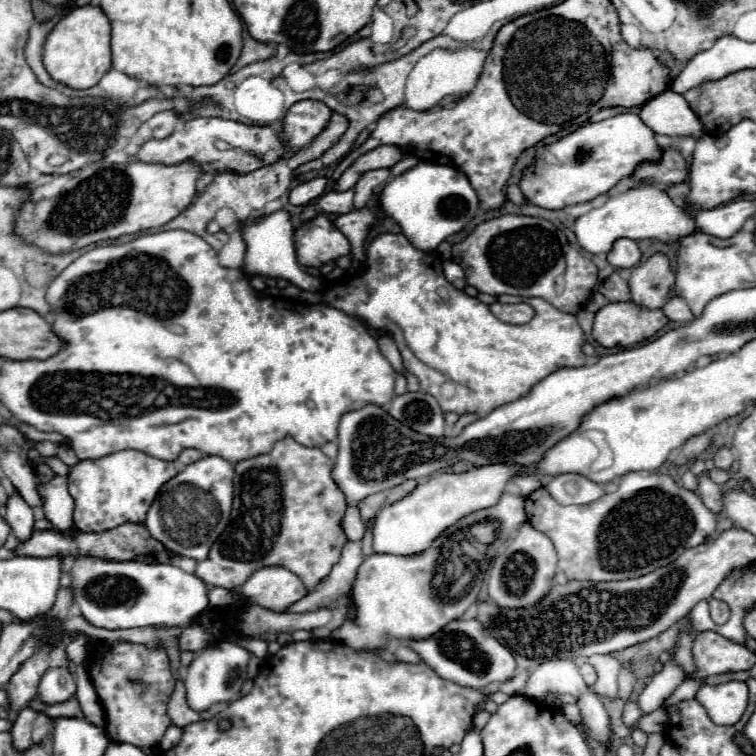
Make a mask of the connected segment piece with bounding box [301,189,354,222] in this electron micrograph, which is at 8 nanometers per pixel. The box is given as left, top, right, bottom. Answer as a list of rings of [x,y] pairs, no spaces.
[[[353,189],[347,192],[325,192],[315,204],[309,204],[301,212],[301,222],[315,218],[317,214],[345,214],[353,210]]]

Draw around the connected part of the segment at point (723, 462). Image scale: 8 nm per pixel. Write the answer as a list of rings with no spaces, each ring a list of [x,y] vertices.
[[[719,448],[713,456],[713,462],[717,468],[723,468],[723,470],[729,470],[731,464],[733,464],[733,450],[731,448]]]

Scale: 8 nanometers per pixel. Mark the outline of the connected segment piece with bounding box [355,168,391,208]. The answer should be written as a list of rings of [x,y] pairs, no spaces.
[[[369,170],[365,174],[361,174],[359,182],[355,184],[355,208],[363,208],[369,200],[371,194],[377,186],[383,186],[387,180],[391,178],[389,170]]]

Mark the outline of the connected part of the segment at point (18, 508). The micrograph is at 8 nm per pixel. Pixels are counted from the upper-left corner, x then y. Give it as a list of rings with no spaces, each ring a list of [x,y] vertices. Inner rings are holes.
[[[19,494],[9,496],[5,520],[11,526],[11,530],[19,542],[27,542],[27,538],[31,538],[31,534],[35,530],[33,510],[31,510],[31,506],[27,506],[27,502]]]

